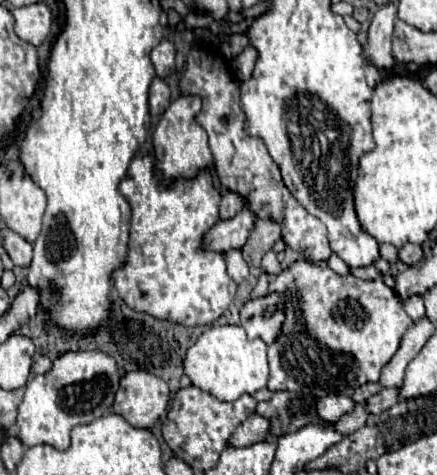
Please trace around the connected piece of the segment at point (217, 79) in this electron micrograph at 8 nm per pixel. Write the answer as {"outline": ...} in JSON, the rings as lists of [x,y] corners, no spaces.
{"outline":[[[192,46],[186,60],[186,70],[180,78],[182,94],[196,94],[202,98],[202,110],[196,116],[196,122],[208,132],[210,152],[214,156],[214,170],[220,178],[220,184],[230,192],[236,192],[244,198],[244,204],[256,214],[258,220],[270,218],[282,226],[282,240],[290,248],[298,250],[304,258],[320,262],[328,260],[332,254],[326,240],[326,226],[312,214],[308,214],[292,192],[286,188],[280,168],[270,158],[266,144],[252,138],[244,132],[244,112],[240,108],[240,82],[232,74],[230,66],[218,52],[202,50]]]}

